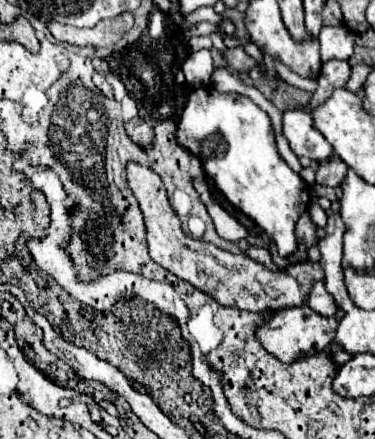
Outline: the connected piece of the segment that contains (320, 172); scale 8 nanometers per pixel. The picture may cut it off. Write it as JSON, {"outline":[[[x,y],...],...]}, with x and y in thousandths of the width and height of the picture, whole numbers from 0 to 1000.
{"outline":[[[891,355],[880,369],[853,374],[853,383],[843,387],[843,415],[864,424],[901,424],[917,410],[923,387],[928,378],[901,355]]]}

